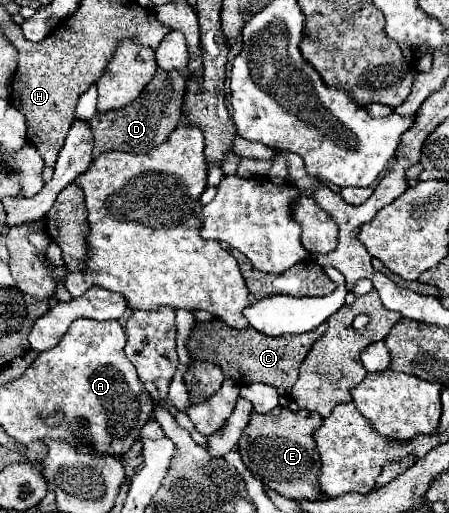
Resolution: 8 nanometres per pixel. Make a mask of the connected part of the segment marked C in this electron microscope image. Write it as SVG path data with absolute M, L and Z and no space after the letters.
M220 319L210 323L196 323L188 337L188 353L198 355L204 361L216 363L228 379L234 379L238 385L248 385L254 381L272 385L278 389L278 395L288 397L292 385L298 379L298 367L308 355L310 347L324 335L326 323L316 327L312 333L288 335L288 337L264 337L256 329L232 329Z

